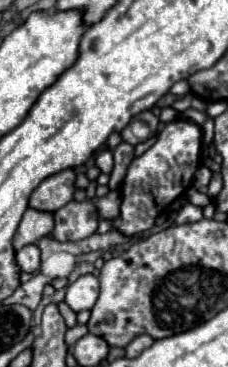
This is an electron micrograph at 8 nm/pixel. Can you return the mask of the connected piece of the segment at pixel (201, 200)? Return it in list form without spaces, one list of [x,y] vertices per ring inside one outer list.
[[[191,187],[186,191],[186,195],[190,197],[190,202],[195,204],[196,206],[201,206],[201,208],[205,208],[207,204],[211,201],[211,199],[201,192],[199,192],[196,188]]]

